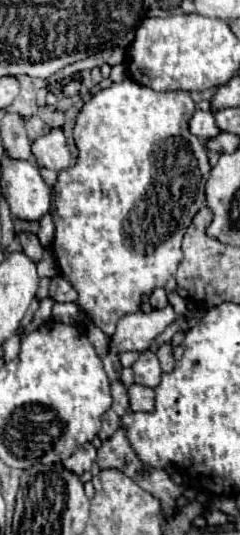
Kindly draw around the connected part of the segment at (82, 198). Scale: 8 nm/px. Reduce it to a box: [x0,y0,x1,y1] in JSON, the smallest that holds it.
[51,80,211,336]

